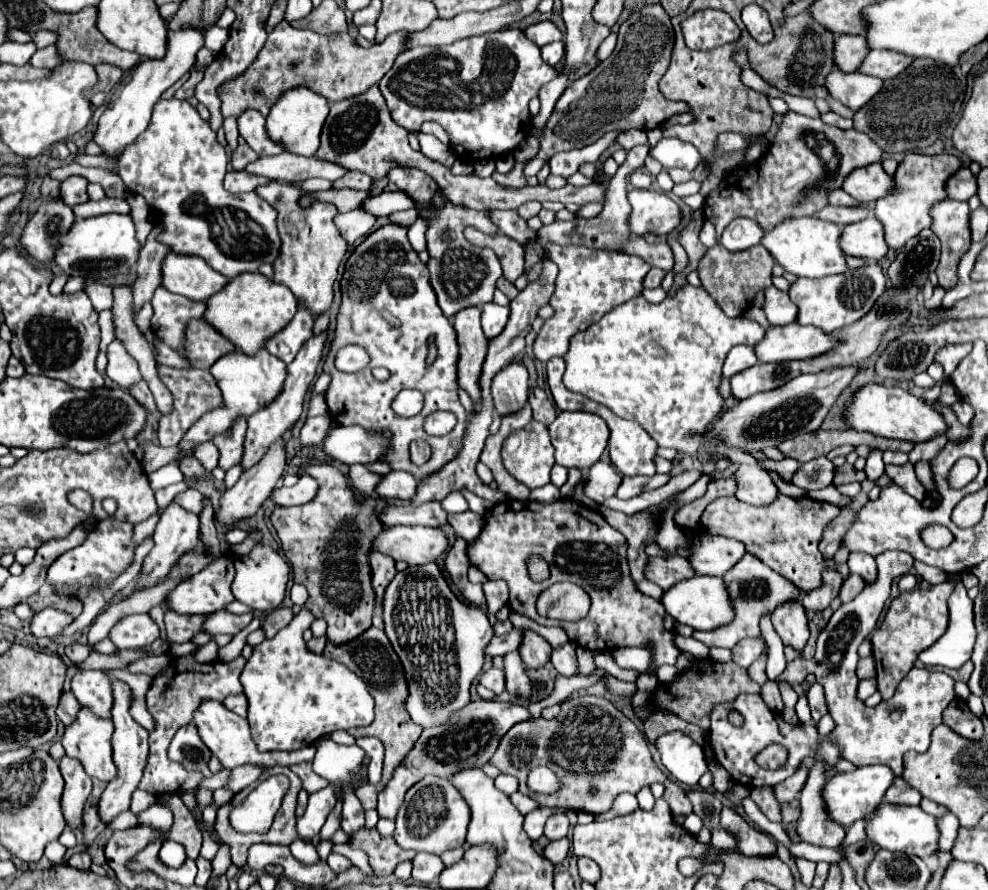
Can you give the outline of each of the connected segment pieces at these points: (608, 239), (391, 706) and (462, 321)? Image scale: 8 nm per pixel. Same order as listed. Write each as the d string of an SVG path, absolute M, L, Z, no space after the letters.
M637 145L631 151L627 151L627 159L623 165L619 165L615 177L607 183L607 205L603 211L593 219L575 219L575 221L555 221L551 225L543 225L537 233L537 241L541 245L545 243L559 243L559 245L587 245L589 249L613 249L619 251L621 245L627 243L627 237L631 235L631 229L627 229L627 217L631 213L631 205L627 201L627 175L633 173L637 167L643 167L645 157L649 153L649 147Z
M369 627L363 635L347 641L347 645L335 645L327 639L325 645L325 653L327 659L339 661L343 665L347 665L347 669L351 669L353 673L357 673L369 687L369 693L375 697L375 719L371 725L361 727L361 729L349 729L351 735L355 737L363 737L363 735L373 735L377 737L383 745L385 745L385 767L383 767L383 779L377 785L365 785L363 789L359 789L355 795L361 801L363 809L375 809L377 807L377 795L379 791L383 791L383 787L389 783L395 767L407 757L407 753L413 749L415 741L421 735L421 727L415 725L411 721L411 717L405 711L405 699L407 699L407 683L405 683L405 675L403 675L403 667L385 635L385 631L377 629L377 627Z
M479 307L461 309L453 319L459 345L459 365L457 365L459 387L463 387L471 395L473 403L481 403L479 375L487 353L487 337L483 335L479 319L481 319Z

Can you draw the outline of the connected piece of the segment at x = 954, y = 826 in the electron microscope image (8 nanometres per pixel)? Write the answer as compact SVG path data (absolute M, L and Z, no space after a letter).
M949 813L949 815L943 815L937 819L939 823L939 831L941 831L941 841L939 841L939 847L943 849L945 845L947 847L953 847L955 839L957 839L957 831L959 831L959 819Z

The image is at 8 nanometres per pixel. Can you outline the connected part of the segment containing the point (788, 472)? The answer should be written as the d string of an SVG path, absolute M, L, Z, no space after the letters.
M786 458L783 461L773 459L759 461L766 469L778 473L784 480L789 482L791 482L794 472L799 468L798 462L791 458Z

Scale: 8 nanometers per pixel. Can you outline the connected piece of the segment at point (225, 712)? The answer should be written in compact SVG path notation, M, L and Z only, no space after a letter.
M205 701L205 703L201 703L201 707L195 711L195 725L199 729L199 735L201 735L203 743L223 763L225 769L235 769L235 767L247 765L247 763L249 765L259 765L259 767L295 765L295 763L301 763L301 761L311 761L313 755L315 755L315 745L303 747L303 749L291 751L291 753L261 753L257 749L255 741L251 739L247 719L237 717L235 713L231 713L229 709L225 709L225 705L219 703L219 701Z

